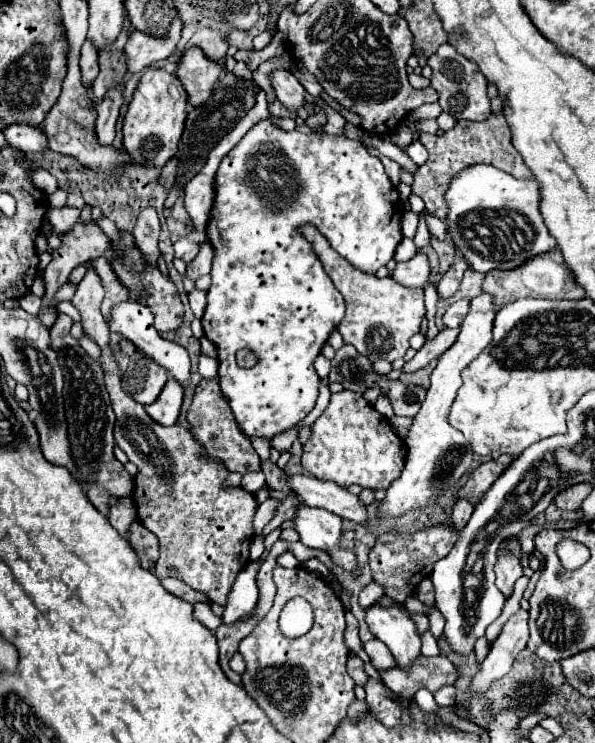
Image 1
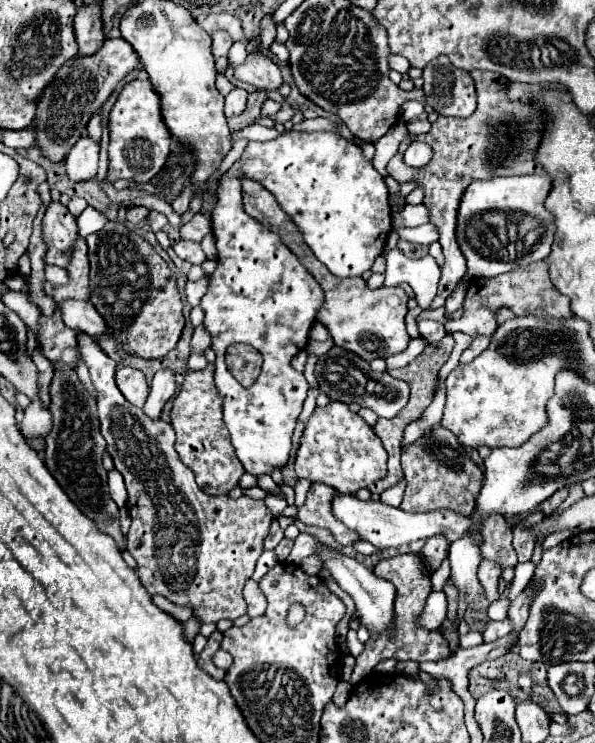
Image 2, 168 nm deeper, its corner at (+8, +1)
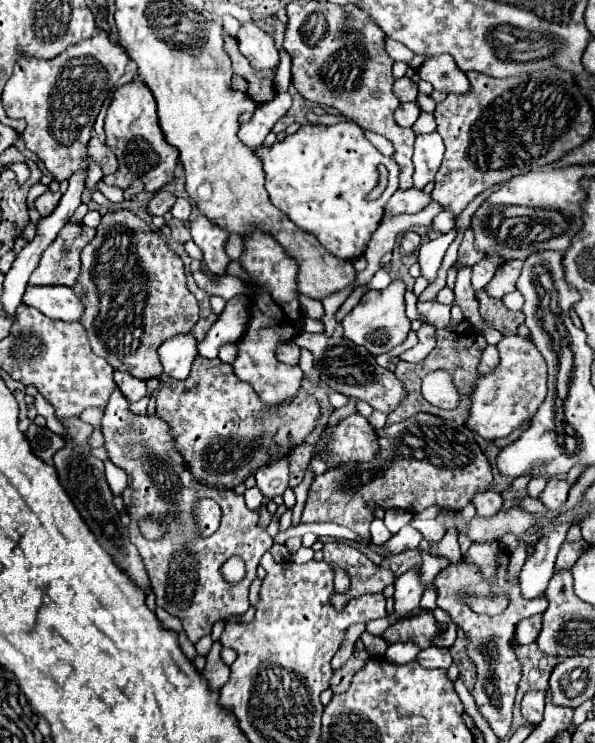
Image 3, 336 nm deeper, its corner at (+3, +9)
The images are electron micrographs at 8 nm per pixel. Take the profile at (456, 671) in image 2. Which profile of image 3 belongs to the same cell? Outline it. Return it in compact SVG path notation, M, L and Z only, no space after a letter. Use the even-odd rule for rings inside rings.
M542 614L524 618L524 620L518 624L516 642L518 642L518 644L532 644L532 642L536 642L540 630L542 630Z

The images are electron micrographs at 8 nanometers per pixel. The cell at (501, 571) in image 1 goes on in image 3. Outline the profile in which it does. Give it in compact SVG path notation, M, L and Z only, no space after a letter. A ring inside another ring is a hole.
M486 490L486 492L476 492L470 502L476 506L478 516L494 516L502 506L502 496L500 492Z

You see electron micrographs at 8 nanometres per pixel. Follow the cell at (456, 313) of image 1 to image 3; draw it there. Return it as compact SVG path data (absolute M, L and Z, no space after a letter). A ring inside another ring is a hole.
M422 324L416 334L418 334L418 344L398 356L400 360L406 360L410 364L422 362L434 350L434 346L436 346L436 330L430 324Z

